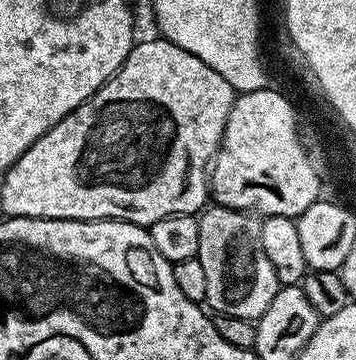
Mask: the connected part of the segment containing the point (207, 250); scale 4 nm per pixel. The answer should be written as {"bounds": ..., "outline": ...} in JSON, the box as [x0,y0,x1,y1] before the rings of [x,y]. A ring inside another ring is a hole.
{"bounds":[198,204,281,321],"outline":[[[217,204],[204,208],[198,214],[198,218],[201,227],[198,259],[201,268],[205,270],[206,304],[212,305],[216,314],[237,315],[237,319],[255,321],[269,307],[269,303],[273,303],[273,295],[277,295],[281,287],[277,279],[277,271],[273,263],[269,263],[269,255],[265,255],[259,242],[260,218],[241,209],[226,209],[223,205]]]}

